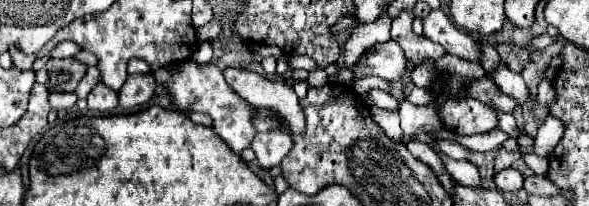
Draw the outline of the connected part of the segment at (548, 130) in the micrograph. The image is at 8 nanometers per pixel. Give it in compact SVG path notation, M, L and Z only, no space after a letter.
M548 116L546 122L538 128L538 136L534 138L534 152L538 156L548 156L550 150L560 142L562 134L564 134L562 122L558 122L558 118Z

